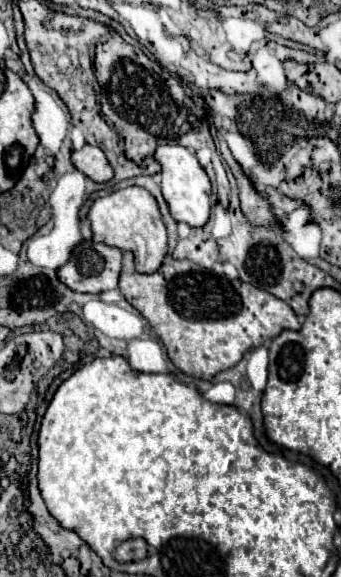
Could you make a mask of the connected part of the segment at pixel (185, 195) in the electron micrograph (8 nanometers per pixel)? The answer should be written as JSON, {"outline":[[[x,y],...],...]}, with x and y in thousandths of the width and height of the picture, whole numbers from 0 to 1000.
{"outline":[[[466,253],[455,260],[455,277],[472,284],[472,333],[496,357],[496,371],[519,385],[543,385],[560,395],[601,392],[619,360],[619,315],[572,267],[537,253]]]}

